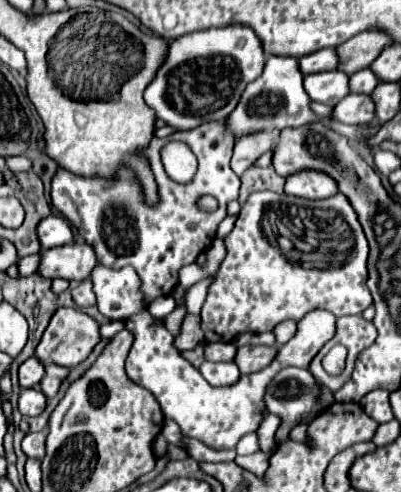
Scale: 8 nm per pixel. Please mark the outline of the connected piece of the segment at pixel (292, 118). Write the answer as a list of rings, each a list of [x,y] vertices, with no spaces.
[[[267,57],[267,65],[265,71],[259,79],[255,79],[253,83],[247,85],[239,105],[235,107],[235,111],[227,117],[227,127],[231,127],[231,133],[235,137],[239,135],[247,135],[247,131],[269,131],[269,129],[287,129],[287,127],[303,127],[303,125],[311,125],[311,123],[323,123],[325,127],[337,131],[340,135],[346,136],[349,140],[369,137],[375,135],[382,124],[371,125],[346,125],[335,121],[335,119],[327,119],[327,117],[317,117],[311,111],[311,99],[303,89],[303,73],[299,71],[299,61],[293,57]]]

